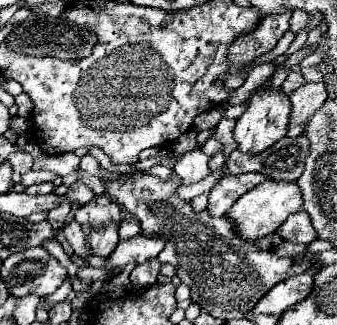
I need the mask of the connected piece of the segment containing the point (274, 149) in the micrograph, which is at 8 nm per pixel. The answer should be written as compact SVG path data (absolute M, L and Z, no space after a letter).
M306 135L284 137L274 143L270 149L258 155L242 153L238 149L232 151L226 161L230 173L248 173L258 171L276 181L296 181L304 171L304 161L310 155L310 141Z

